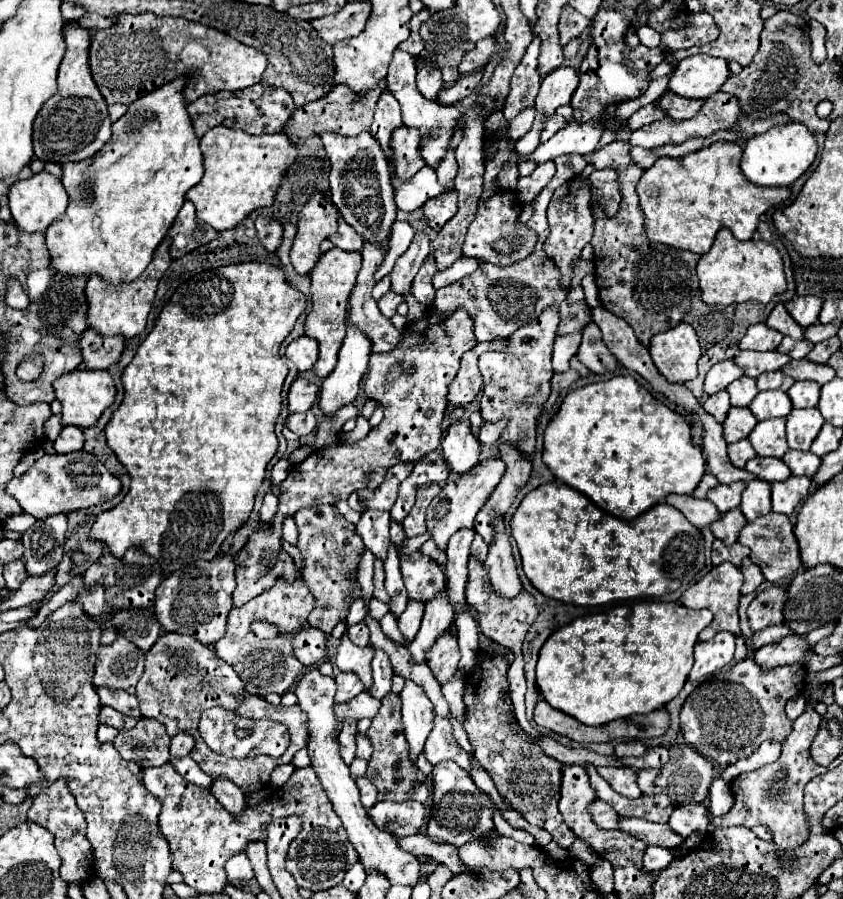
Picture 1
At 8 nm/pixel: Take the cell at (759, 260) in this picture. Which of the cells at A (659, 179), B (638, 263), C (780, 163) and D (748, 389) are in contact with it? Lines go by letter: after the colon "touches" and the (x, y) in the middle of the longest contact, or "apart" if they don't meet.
A: touches (732, 234)
B: touches (697, 275)
C: apart
D: apart

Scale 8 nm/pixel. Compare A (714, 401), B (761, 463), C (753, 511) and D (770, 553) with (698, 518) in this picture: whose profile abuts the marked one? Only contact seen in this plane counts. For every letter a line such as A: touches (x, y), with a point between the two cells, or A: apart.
A: apart
B: apart
C: apart
D: apart

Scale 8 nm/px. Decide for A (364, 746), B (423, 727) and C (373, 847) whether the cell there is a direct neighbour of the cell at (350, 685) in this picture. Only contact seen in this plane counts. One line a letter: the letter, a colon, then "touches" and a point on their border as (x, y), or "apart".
A: apart
B: apart
C: touches (336, 688)

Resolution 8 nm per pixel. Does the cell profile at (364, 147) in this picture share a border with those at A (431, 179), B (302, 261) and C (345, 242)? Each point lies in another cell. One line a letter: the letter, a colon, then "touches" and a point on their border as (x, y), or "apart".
A: touches (393, 194)
B: touches (334, 204)
C: touches (353, 227)

